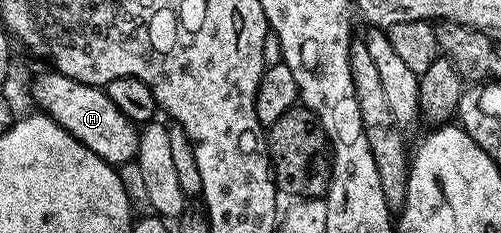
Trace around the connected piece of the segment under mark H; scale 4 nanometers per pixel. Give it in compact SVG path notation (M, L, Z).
M54 70L43 72L31 88L31 96L42 115L53 118L66 132L73 134L97 158L112 166L130 164L139 155L139 134L137 124L125 116L108 98L102 87L77 82Z

